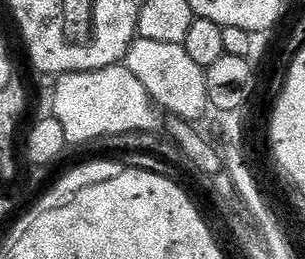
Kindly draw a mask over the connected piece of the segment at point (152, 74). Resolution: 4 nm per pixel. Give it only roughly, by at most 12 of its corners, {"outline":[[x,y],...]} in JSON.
{"outline":[[134,39],[123,63],[166,116],[210,110],[183,43]]}

